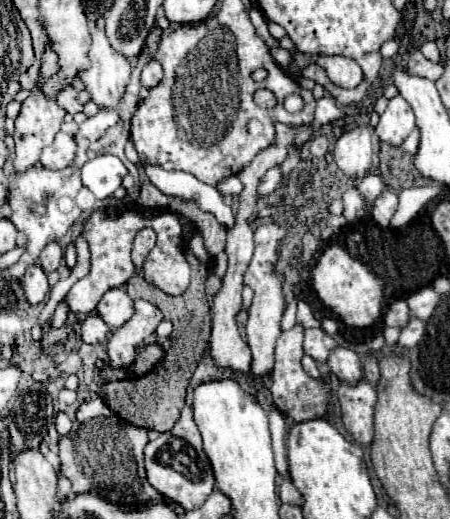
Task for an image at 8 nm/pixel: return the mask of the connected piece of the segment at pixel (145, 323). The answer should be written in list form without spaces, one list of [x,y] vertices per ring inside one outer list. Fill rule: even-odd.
[[[146,300],[134,302],[136,314],[132,320],[128,320],[122,328],[114,332],[114,336],[108,340],[108,364],[112,368],[130,366],[136,360],[136,354],[142,346],[142,342],[156,332],[158,322],[162,322],[162,312]]]

